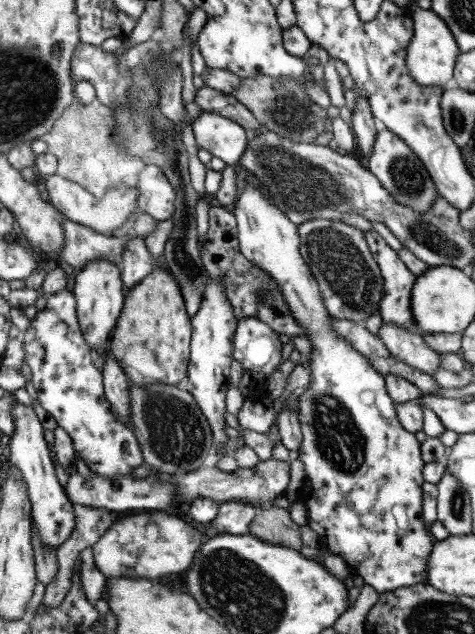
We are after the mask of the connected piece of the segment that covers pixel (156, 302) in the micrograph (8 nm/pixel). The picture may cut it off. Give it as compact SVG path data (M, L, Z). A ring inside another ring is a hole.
M156 267L145 280L129 290L119 321L111 348L128 374L131 385L176 385L188 376L192 355L192 317L180 282L169 270Z

